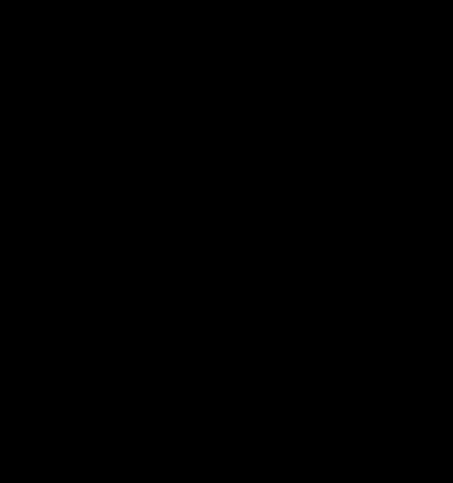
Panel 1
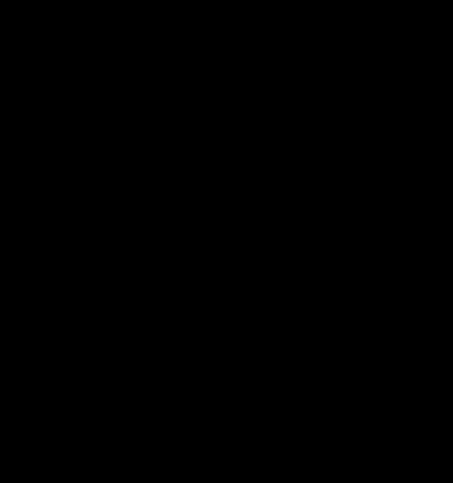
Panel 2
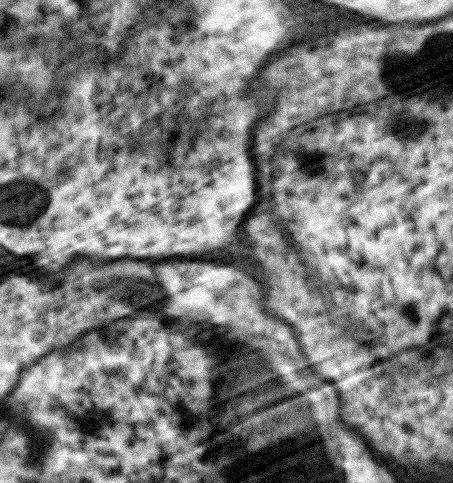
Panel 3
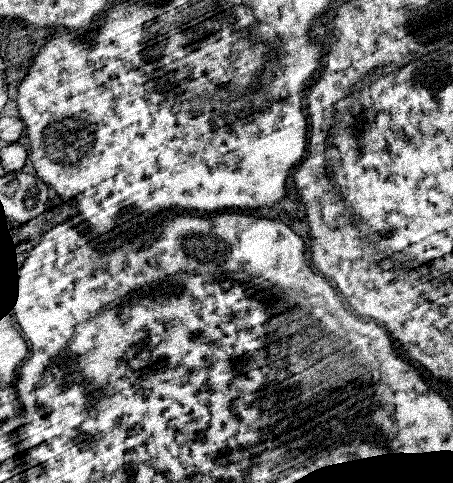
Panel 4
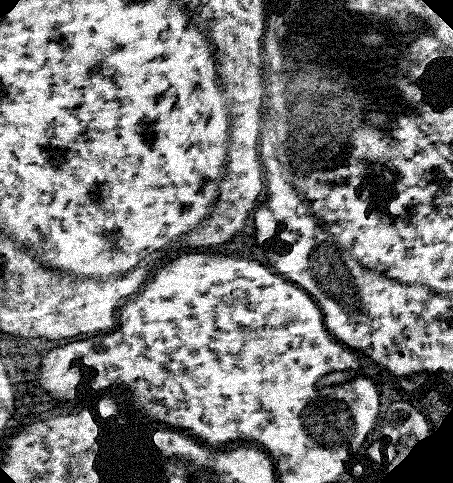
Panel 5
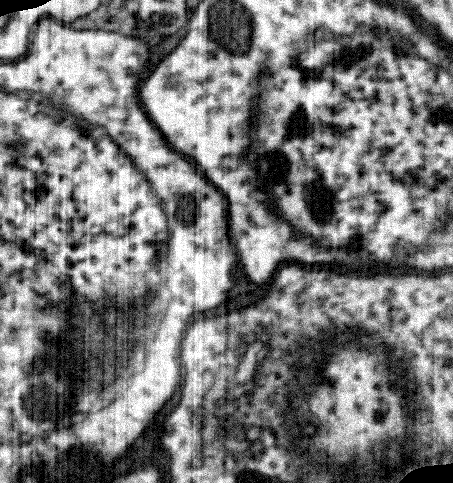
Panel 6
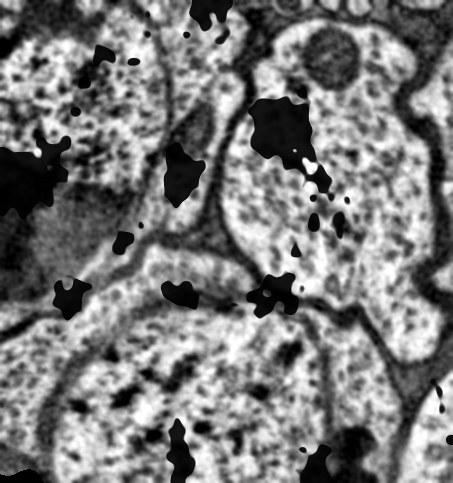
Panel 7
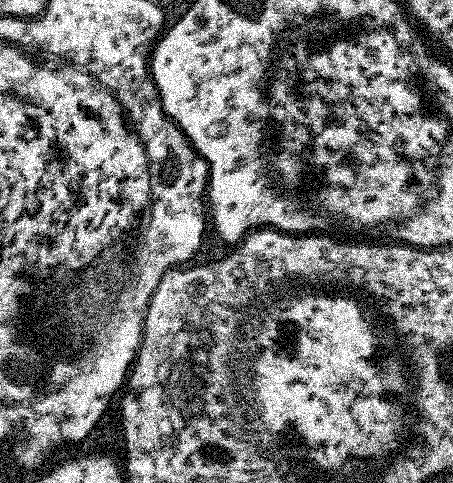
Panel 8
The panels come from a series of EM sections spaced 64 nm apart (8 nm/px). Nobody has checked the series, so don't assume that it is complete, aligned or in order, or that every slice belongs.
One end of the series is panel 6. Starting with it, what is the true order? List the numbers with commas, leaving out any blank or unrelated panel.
6, 8, 4, 3, 7, 5

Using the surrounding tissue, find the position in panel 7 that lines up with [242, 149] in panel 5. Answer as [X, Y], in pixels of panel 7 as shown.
[137, 282]

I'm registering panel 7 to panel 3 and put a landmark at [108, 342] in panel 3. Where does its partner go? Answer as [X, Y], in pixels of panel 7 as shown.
[151, 105]

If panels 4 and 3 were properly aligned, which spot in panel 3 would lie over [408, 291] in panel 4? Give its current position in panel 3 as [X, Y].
[365, 353]

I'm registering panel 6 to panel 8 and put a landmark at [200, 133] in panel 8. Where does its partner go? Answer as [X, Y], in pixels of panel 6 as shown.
[211, 167]

